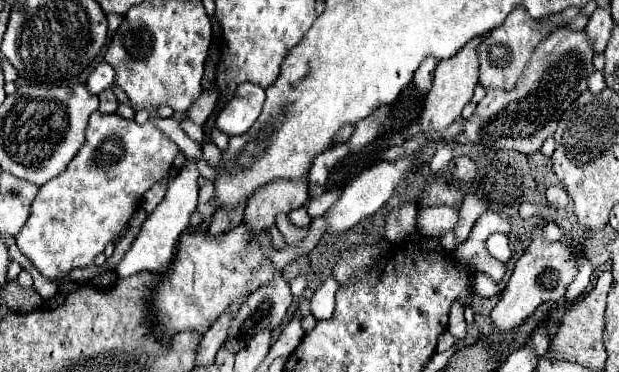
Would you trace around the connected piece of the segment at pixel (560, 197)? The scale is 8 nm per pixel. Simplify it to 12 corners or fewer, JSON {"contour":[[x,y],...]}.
{"contour":[[561,184],[547,188],[553,208],[567,208],[569,196]]}

